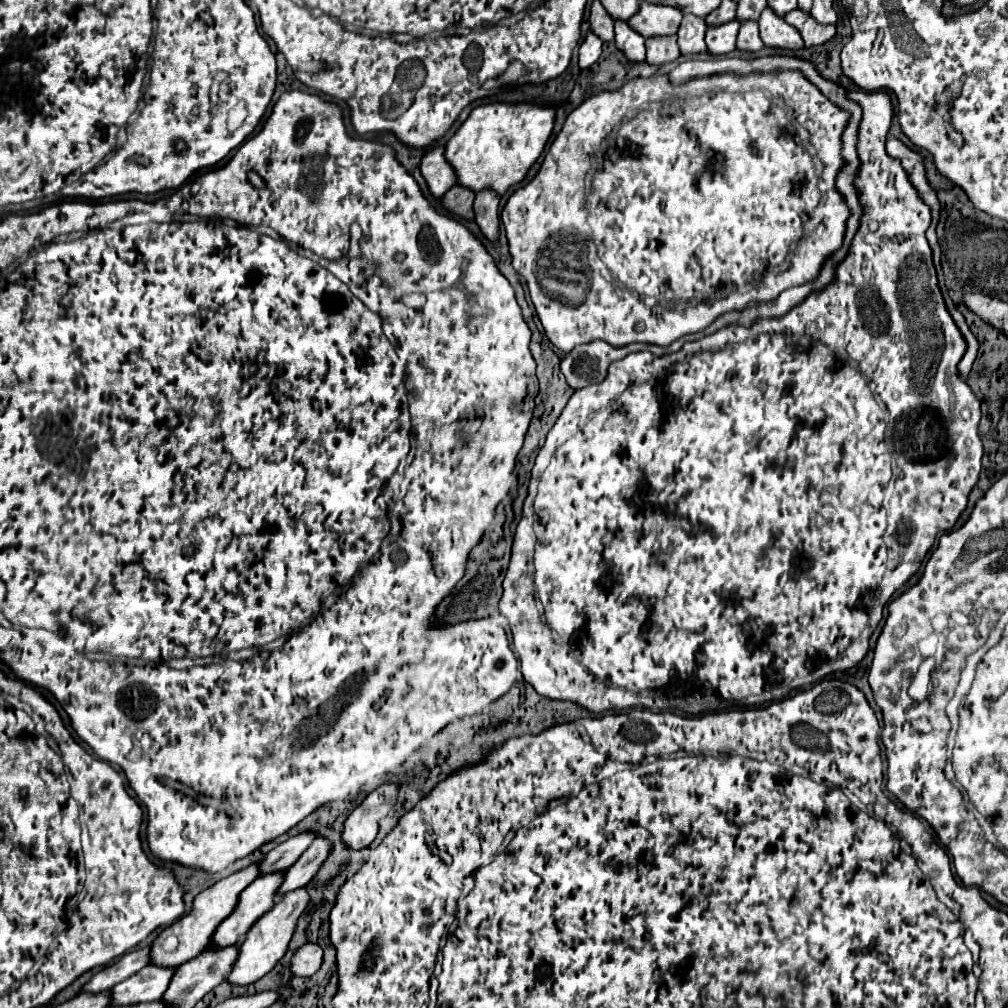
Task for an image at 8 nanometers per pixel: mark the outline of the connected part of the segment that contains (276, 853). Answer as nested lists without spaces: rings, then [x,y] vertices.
[[[308,832],[308,834],[292,836],[292,838],[288,838],[286,842],[278,844],[278,846],[276,846],[274,850],[270,850],[270,852],[266,854],[266,858],[258,864],[260,876],[288,870],[288,868],[302,856],[302,852],[312,844],[312,840],[314,840],[314,834]]]

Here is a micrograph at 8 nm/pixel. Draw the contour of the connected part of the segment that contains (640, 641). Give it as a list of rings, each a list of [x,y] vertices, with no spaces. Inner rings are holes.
[[[858,90],[848,92],[848,98],[862,106],[856,144],[860,170],[854,178],[862,218],[846,258],[836,266],[836,278],[826,288],[808,294],[802,304],[780,318],[756,320],[750,328],[732,324],[664,356],[636,352],[612,362],[602,382],[572,394],[537,453],[522,518],[512,542],[512,558],[502,582],[504,596],[500,600],[500,614],[510,624],[522,676],[538,694],[552,700],[578,702],[594,714],[626,708],[702,714],[782,700],[794,690],[808,688],[836,670],[854,668],[866,656],[868,640],[882,620],[884,604],[916,574],[936,534],[952,530],[966,508],[968,494],[978,482],[982,468],[982,440],[978,434],[980,400],[956,370],[966,352],[966,342],[950,318],[938,288],[932,250],[924,236],[930,226],[930,210],[914,186],[910,186],[900,162],[888,158],[884,150],[894,112],[888,94],[864,94]],[[934,494],[942,494],[940,506],[928,502]]]

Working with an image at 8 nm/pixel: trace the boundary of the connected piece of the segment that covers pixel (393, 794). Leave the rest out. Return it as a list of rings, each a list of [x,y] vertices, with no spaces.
[[[382,784],[346,818],[342,830],[342,842],[350,850],[362,850],[372,844],[378,832],[378,820],[384,818],[396,804],[398,786]]]

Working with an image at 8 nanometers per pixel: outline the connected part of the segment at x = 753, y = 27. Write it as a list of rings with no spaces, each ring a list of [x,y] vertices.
[[[744,22],[740,26],[736,48],[742,50],[742,52],[758,52],[762,46],[764,44],[762,44],[762,40],[758,36],[758,24],[756,22]]]

